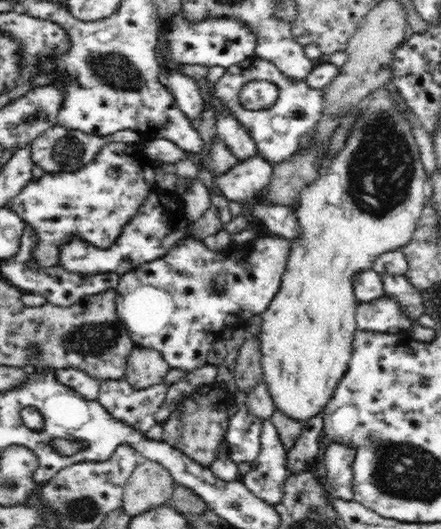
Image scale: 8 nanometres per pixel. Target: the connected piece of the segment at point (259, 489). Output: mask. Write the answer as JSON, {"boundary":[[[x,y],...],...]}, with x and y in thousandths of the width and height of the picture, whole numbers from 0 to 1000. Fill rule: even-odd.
{"boundary":[[[610,792],[596,796],[590,820],[590,856],[585,864],[569,873],[565,892],[544,902],[549,913],[574,932],[574,938],[587,940],[594,947],[619,957],[633,953],[644,940],[644,915],[655,892],[649,887],[651,847],[637,836],[635,820],[626,815],[626,805],[617,803]]]}

